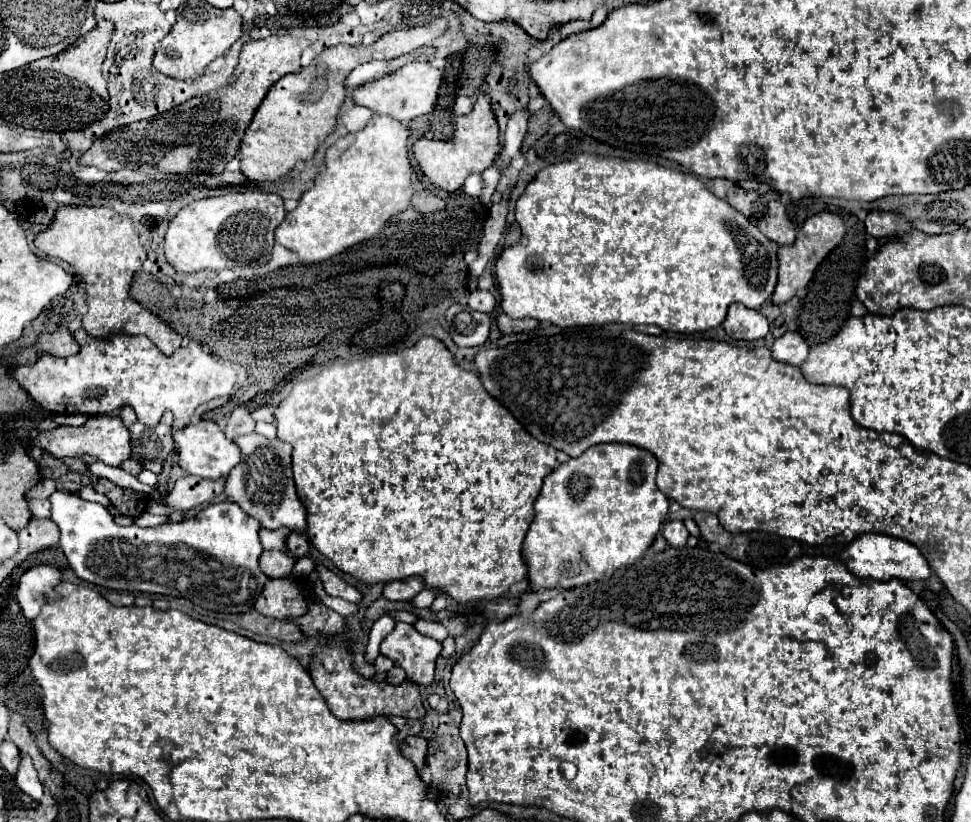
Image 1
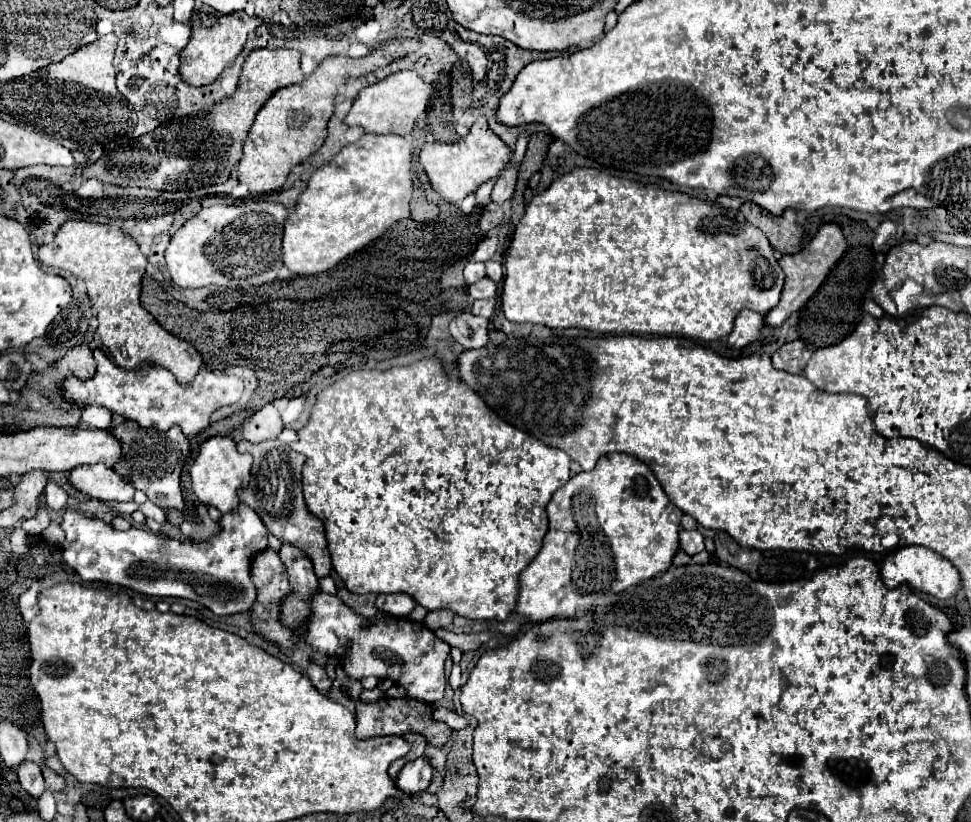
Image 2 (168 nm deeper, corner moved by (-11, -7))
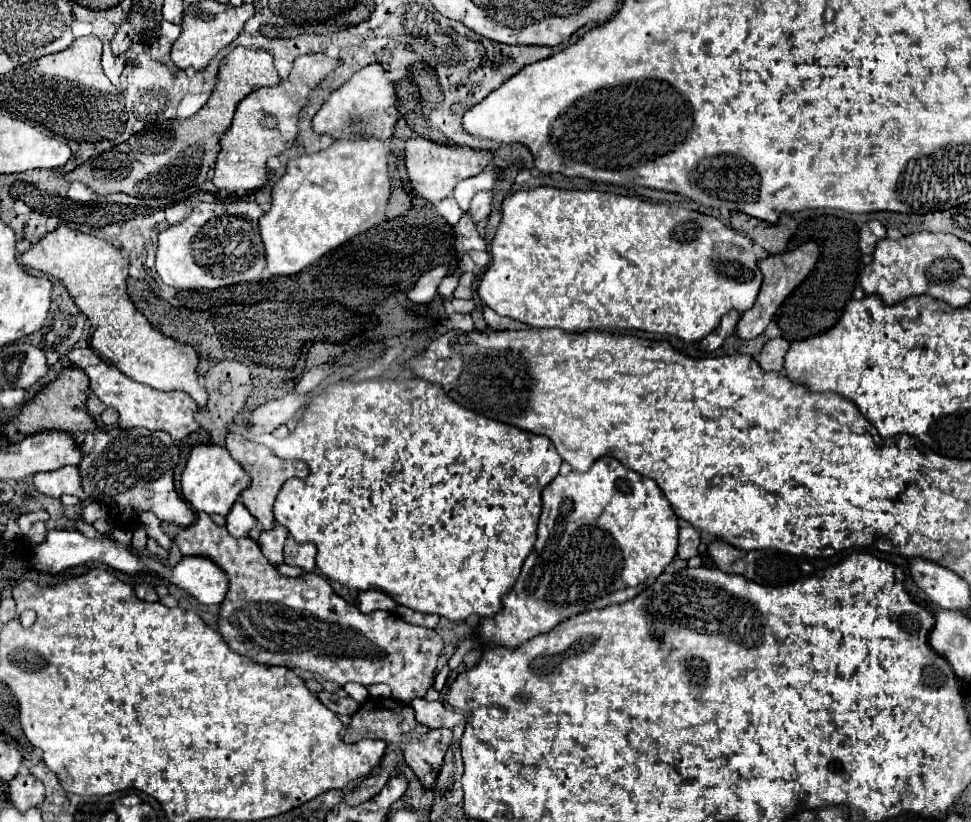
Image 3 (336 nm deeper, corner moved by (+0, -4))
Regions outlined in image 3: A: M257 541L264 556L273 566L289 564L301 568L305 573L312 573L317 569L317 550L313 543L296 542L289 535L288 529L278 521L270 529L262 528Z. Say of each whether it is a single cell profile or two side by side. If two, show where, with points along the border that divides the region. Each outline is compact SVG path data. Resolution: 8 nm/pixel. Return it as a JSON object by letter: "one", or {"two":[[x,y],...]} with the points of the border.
{"A":{"two":[[289,535],[282,549],[283,563]]}}

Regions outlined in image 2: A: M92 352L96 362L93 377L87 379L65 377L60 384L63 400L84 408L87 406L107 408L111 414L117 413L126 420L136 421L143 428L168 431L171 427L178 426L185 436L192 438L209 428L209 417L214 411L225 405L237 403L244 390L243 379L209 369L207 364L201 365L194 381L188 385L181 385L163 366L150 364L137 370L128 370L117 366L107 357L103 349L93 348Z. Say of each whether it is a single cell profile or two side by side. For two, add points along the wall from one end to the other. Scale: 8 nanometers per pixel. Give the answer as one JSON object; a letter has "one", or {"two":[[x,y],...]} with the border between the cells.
{"A":"one"}

